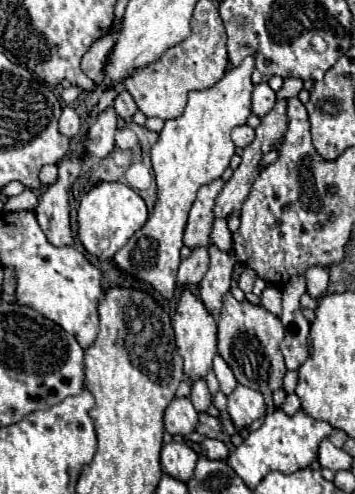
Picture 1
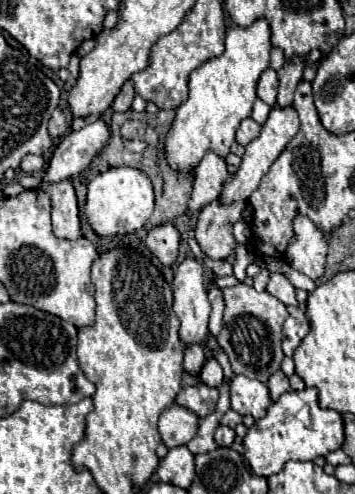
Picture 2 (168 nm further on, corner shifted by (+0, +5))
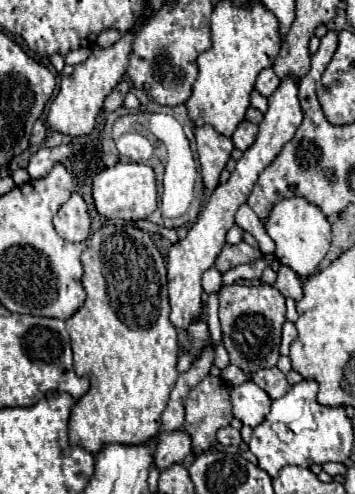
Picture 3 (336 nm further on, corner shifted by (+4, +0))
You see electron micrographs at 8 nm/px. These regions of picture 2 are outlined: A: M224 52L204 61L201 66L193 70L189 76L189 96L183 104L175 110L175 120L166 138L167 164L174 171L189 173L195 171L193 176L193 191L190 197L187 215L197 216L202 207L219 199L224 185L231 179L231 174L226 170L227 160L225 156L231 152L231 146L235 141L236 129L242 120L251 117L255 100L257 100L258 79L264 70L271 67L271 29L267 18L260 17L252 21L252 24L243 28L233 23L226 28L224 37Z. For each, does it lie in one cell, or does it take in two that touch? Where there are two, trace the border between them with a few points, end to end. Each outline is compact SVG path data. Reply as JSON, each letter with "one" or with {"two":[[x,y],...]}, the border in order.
{"A":{"two":[[224,157],[209,149],[196,164],[195,169]]}}

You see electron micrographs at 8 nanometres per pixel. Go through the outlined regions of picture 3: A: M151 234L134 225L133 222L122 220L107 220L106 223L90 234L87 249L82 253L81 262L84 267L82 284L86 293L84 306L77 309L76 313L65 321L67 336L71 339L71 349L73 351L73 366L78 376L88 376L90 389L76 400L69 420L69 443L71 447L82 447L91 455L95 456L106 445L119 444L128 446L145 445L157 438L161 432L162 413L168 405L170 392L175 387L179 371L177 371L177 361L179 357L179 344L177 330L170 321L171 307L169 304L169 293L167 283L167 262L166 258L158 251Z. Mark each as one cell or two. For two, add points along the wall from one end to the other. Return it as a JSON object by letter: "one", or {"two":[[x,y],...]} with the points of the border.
{"A":"one"}

